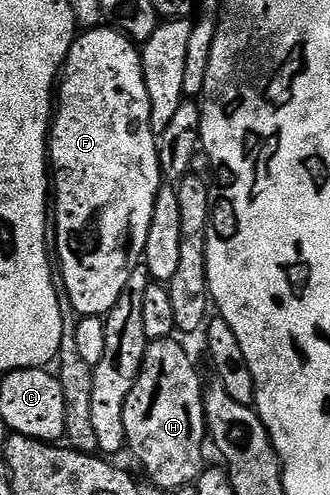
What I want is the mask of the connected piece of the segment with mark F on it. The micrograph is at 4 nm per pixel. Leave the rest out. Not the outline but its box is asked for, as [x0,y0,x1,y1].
[49,25,165,317]

